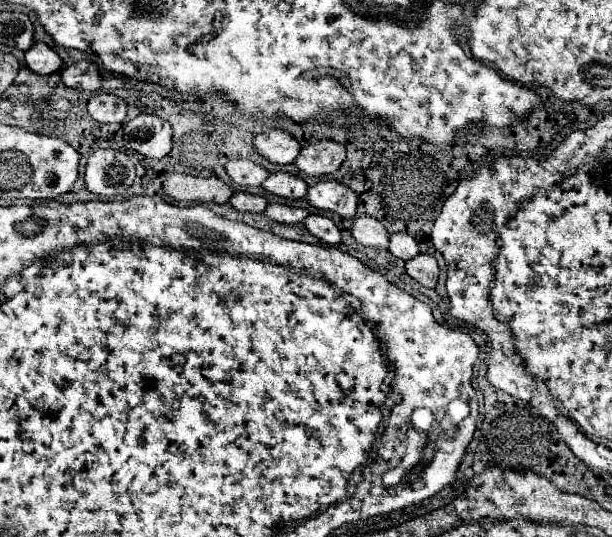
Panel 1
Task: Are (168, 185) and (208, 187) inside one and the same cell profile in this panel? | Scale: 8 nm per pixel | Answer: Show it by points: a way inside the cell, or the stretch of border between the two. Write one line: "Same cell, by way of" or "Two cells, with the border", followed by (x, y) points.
Same cell, by way of (188, 193)

